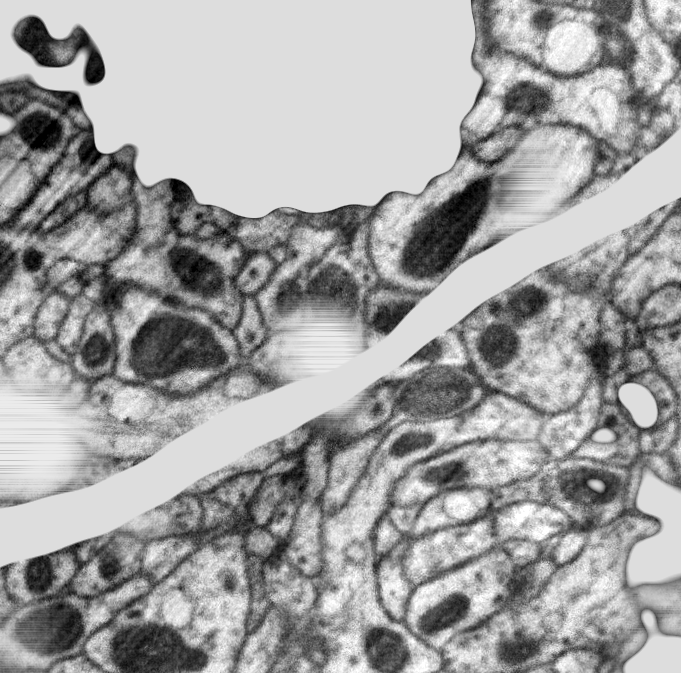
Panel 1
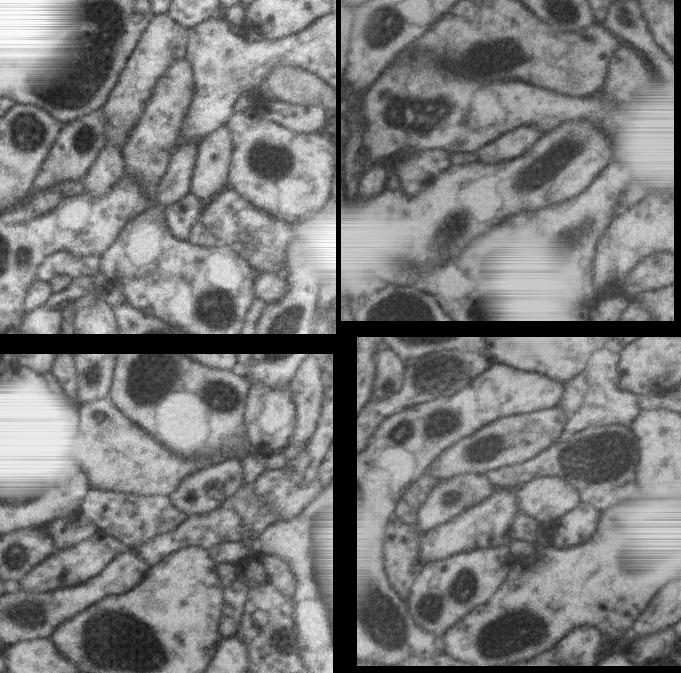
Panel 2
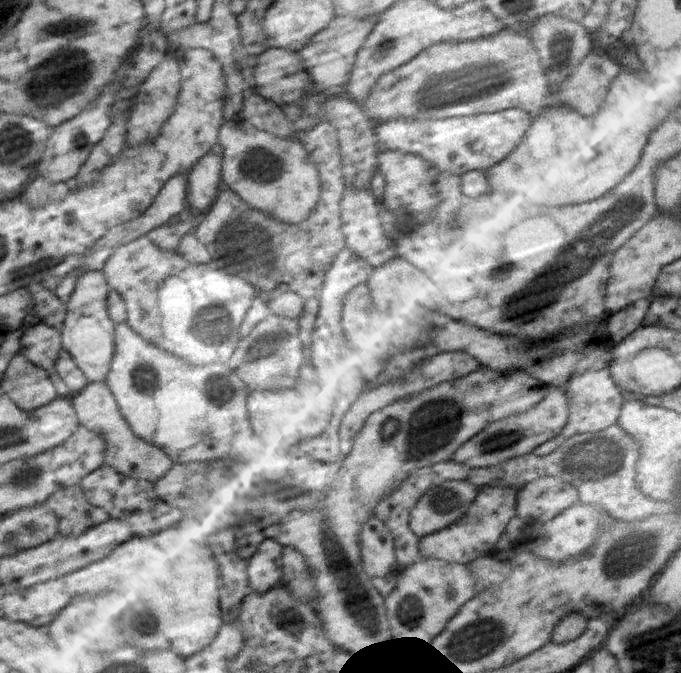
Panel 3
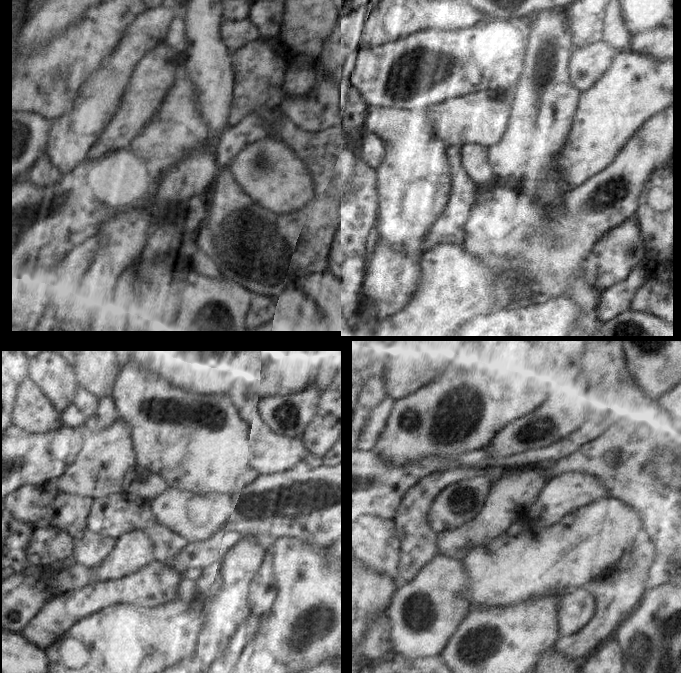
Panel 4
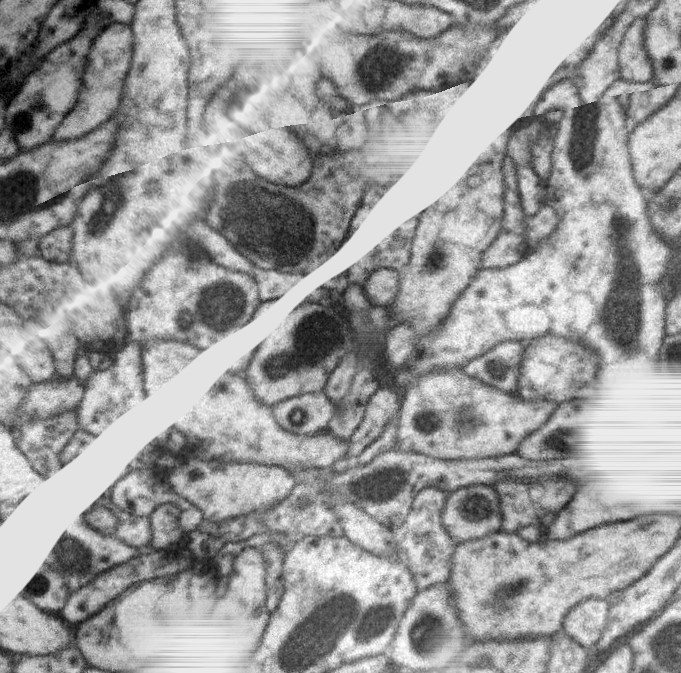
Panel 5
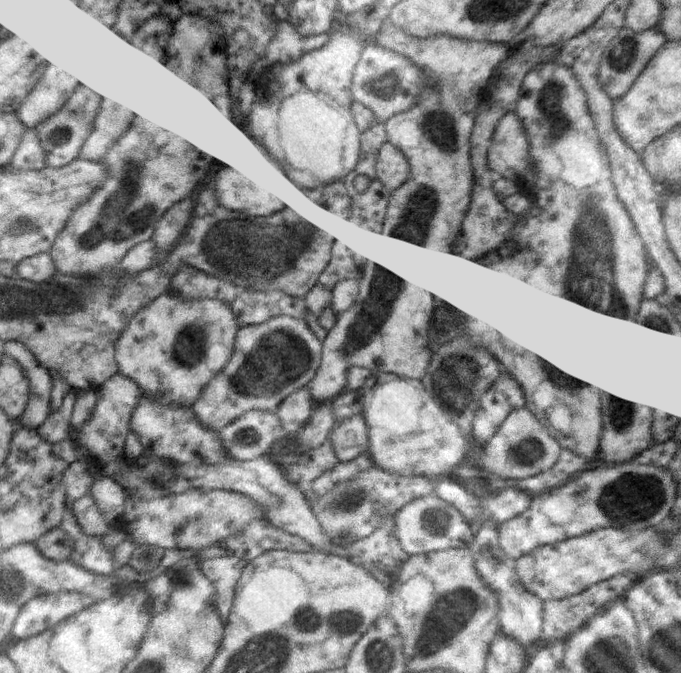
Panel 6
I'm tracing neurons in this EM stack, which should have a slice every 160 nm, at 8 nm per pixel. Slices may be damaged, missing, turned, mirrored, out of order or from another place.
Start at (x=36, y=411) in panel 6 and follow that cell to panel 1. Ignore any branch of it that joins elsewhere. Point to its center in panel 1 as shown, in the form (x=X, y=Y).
(x=52, y=314)

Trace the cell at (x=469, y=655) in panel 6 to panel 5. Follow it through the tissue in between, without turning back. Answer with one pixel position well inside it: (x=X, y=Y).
(x=507, y=588)

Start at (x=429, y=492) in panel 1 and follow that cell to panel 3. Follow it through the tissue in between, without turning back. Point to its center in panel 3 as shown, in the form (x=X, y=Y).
(x=519, y=436)

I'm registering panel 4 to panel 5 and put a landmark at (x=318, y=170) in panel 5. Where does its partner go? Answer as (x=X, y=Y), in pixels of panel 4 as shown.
(x=307, y=199)

